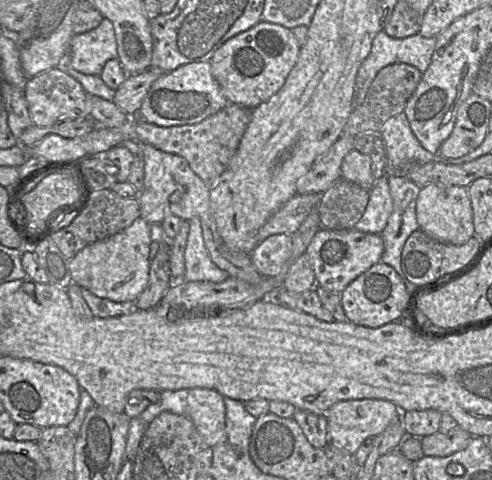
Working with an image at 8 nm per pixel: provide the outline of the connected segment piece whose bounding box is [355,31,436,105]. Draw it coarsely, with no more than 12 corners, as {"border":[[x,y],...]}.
{"border":[[379,32],[358,69],[355,105],[378,72],[406,63],[422,74],[436,37],[392,38]]}

